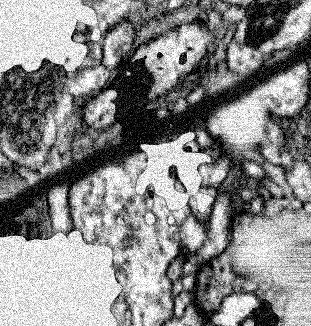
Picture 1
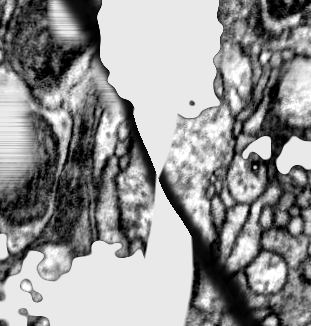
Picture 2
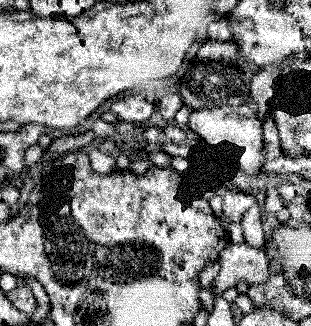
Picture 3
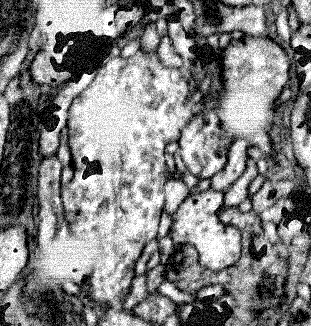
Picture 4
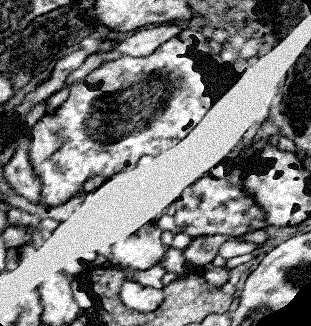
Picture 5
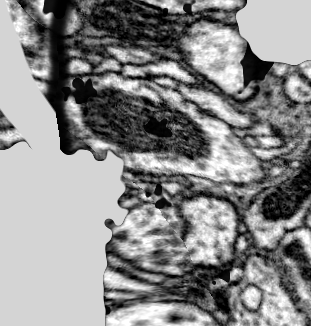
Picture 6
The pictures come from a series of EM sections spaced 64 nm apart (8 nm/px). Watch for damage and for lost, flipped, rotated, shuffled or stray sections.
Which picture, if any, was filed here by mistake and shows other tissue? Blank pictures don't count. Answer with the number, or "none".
3

